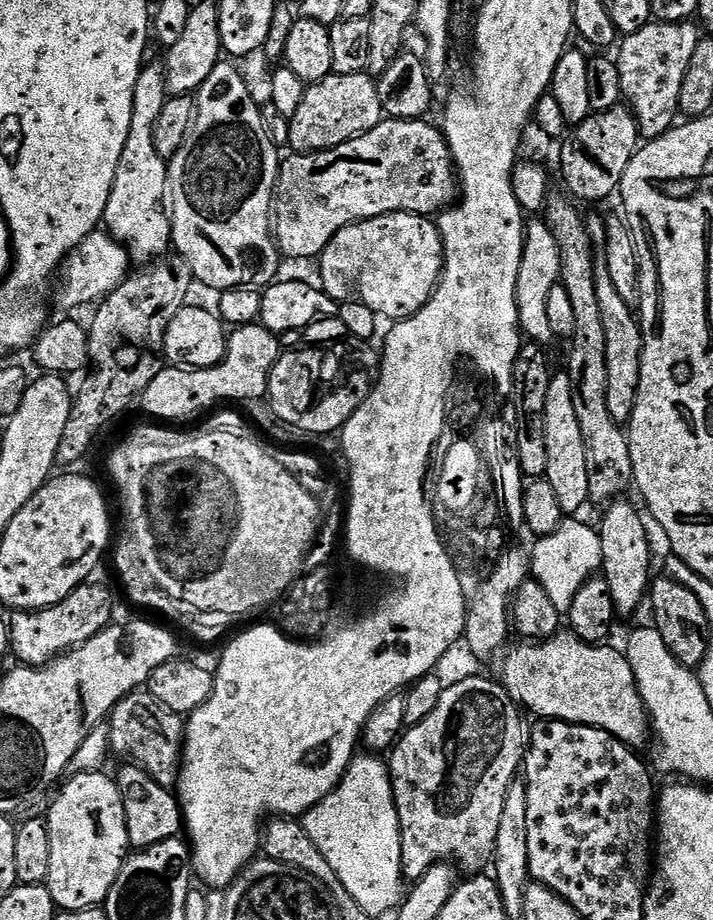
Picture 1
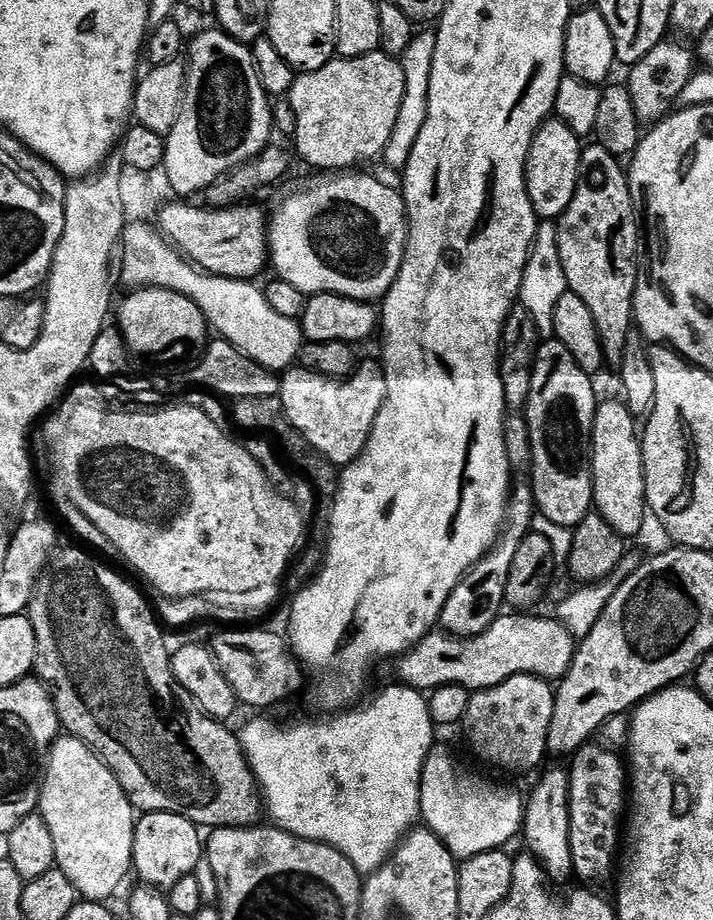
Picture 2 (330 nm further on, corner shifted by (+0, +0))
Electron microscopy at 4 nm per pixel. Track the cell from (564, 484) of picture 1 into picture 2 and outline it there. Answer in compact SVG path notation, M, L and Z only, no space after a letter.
M555 338L541 343L536 352L536 364L532 367L532 381L526 405L526 419L529 428L529 440L532 443L532 463L530 465L530 485L535 507L539 515L550 518L563 528L575 528L593 511L592 499L592 423L598 397L592 385L593 377L579 368L574 354Z

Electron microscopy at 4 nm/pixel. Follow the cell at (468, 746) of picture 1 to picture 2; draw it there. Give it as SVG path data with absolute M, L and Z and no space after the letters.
M512 676L498 686L472 692L462 728L468 731L472 748L482 759L508 772L535 773L545 763L544 756L549 755L548 735L555 701L556 694L549 681L538 676Z

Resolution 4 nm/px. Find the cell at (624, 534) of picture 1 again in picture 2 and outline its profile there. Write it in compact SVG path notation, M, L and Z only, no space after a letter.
M623 399L597 403L592 423L592 499L595 511L625 538L636 536L644 528L648 508L644 481L644 449L638 420L630 414Z

